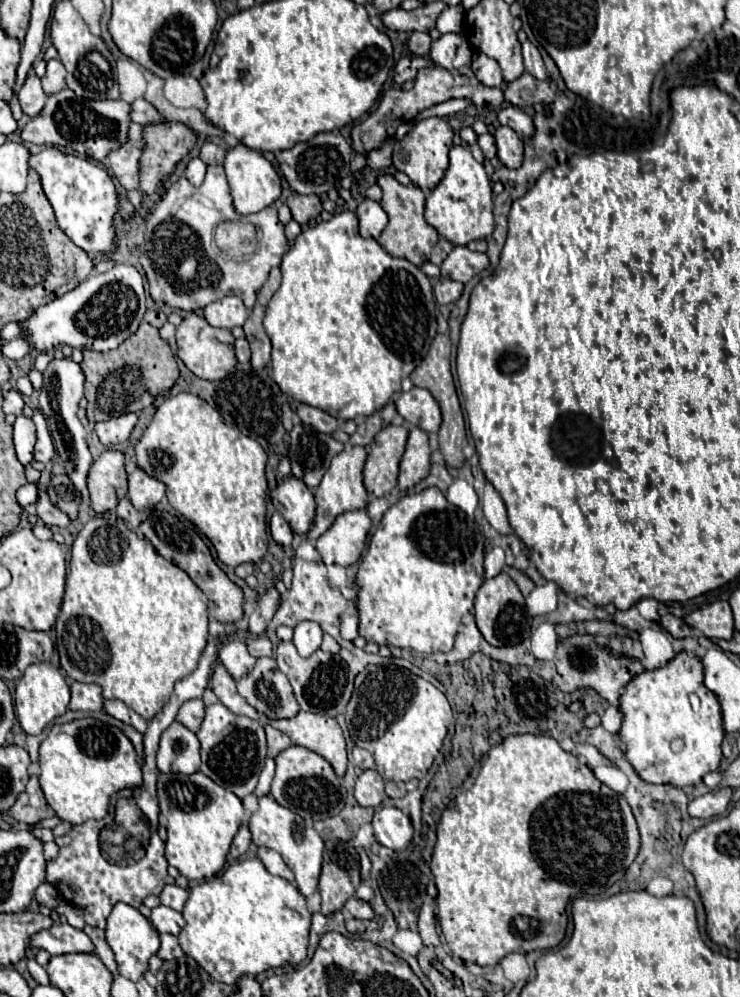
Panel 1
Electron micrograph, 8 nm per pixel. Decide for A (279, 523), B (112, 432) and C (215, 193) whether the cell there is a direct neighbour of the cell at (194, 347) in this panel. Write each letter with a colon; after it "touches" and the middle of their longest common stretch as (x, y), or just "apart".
A: apart
B: apart
C: touches (193, 311)

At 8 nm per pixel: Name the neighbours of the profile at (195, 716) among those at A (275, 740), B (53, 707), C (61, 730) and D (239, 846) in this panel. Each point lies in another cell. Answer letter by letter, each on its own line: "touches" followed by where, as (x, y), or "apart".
A: apart
B: apart
C: apart
D: apart

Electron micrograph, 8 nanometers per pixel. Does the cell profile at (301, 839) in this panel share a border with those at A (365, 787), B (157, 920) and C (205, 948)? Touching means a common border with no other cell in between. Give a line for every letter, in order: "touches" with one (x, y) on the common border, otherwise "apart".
A: apart
B: apart
C: touches (299, 891)

